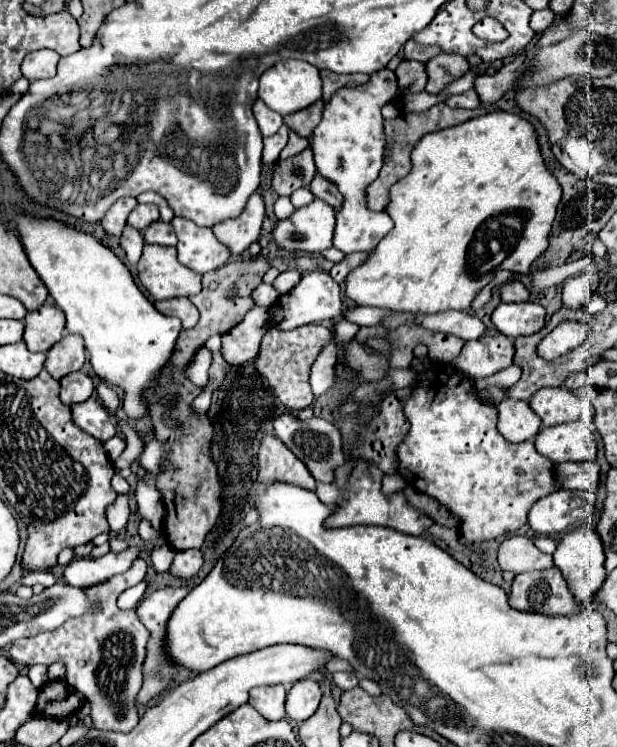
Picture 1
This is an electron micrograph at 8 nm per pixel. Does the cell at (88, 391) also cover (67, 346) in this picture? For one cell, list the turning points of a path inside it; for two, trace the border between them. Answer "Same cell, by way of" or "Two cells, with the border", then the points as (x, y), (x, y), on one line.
Two cells, with the border (59, 380), (62, 377), (68, 375), (68, 373), (73, 373), (81, 370)

